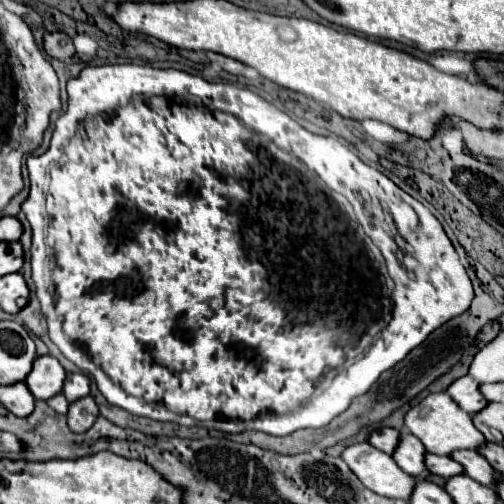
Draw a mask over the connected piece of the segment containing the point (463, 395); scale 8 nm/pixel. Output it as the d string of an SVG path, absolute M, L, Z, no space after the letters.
M464 375L464 377L460 377L460 379L456 379L450 387L448 387L448 395L464 409L464 411L468 411L468 413L478 413L478 411L482 411L486 405L488 405L488 401L484 403L484 395L480 393L480 389L478 389L480 385L470 377L470 375Z

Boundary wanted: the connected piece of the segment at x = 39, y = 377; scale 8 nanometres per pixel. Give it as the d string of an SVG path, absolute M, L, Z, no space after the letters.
M42 355L42 357L36 357L34 367L24 383L28 385L28 389L36 399L48 401L50 397L62 391L64 379L66 379L66 371L58 363L58 359L52 355Z

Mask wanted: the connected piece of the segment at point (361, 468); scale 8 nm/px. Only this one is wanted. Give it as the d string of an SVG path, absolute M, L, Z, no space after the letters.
M356 443L344 449L342 459L374 493L392 499L410 499L416 479L404 473L392 455L378 451L370 443Z

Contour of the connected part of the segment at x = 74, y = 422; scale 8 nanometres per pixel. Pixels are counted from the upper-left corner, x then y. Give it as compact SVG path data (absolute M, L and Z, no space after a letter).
M82 397L70 403L66 417L68 417L68 427L72 433L86 433L98 419L98 407L92 397Z

